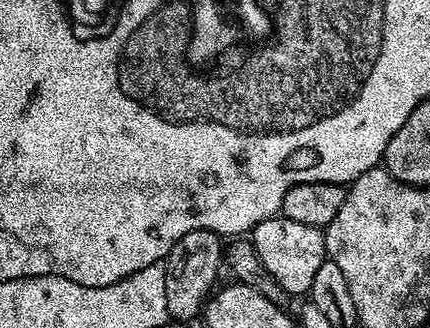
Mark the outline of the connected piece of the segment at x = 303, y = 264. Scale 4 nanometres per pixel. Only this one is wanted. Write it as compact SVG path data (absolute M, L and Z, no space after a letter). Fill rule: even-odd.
M277 217L262 221L252 228L250 238L270 277L274 277L274 281L278 281L278 285L282 285L289 296L307 296L311 292L314 273L318 273L318 265L322 265L326 258L321 228L298 225L298 221Z

